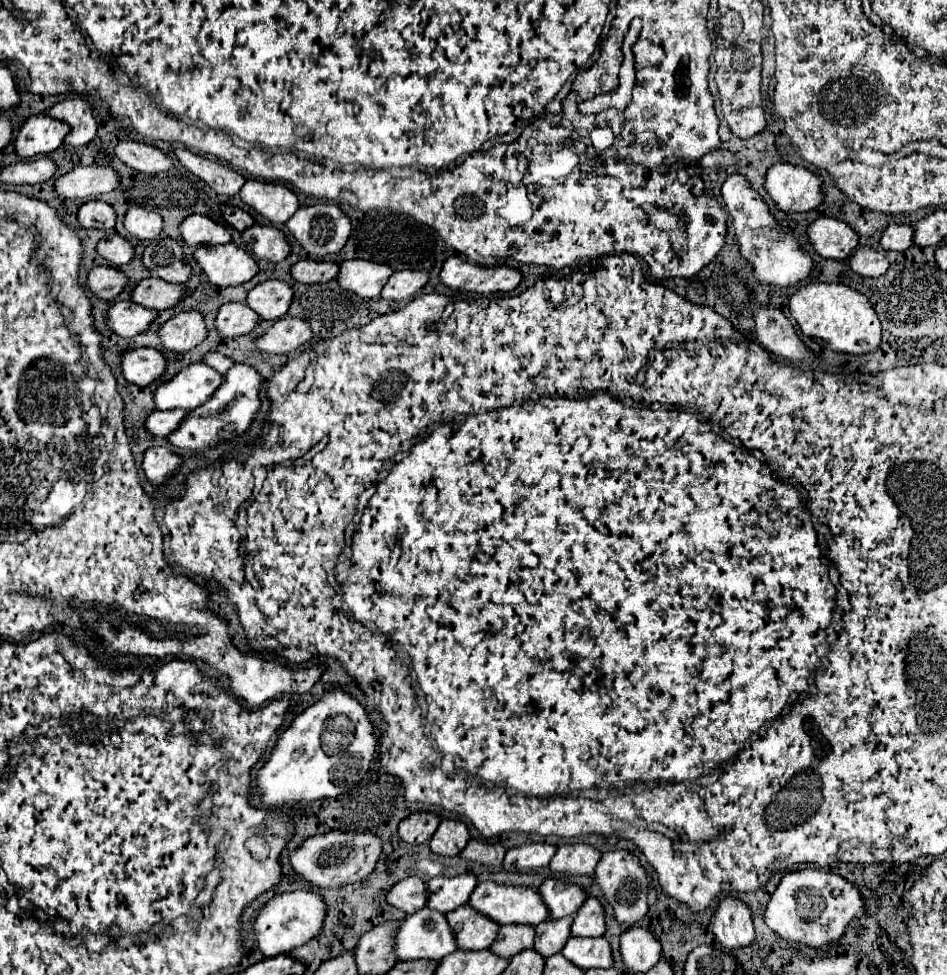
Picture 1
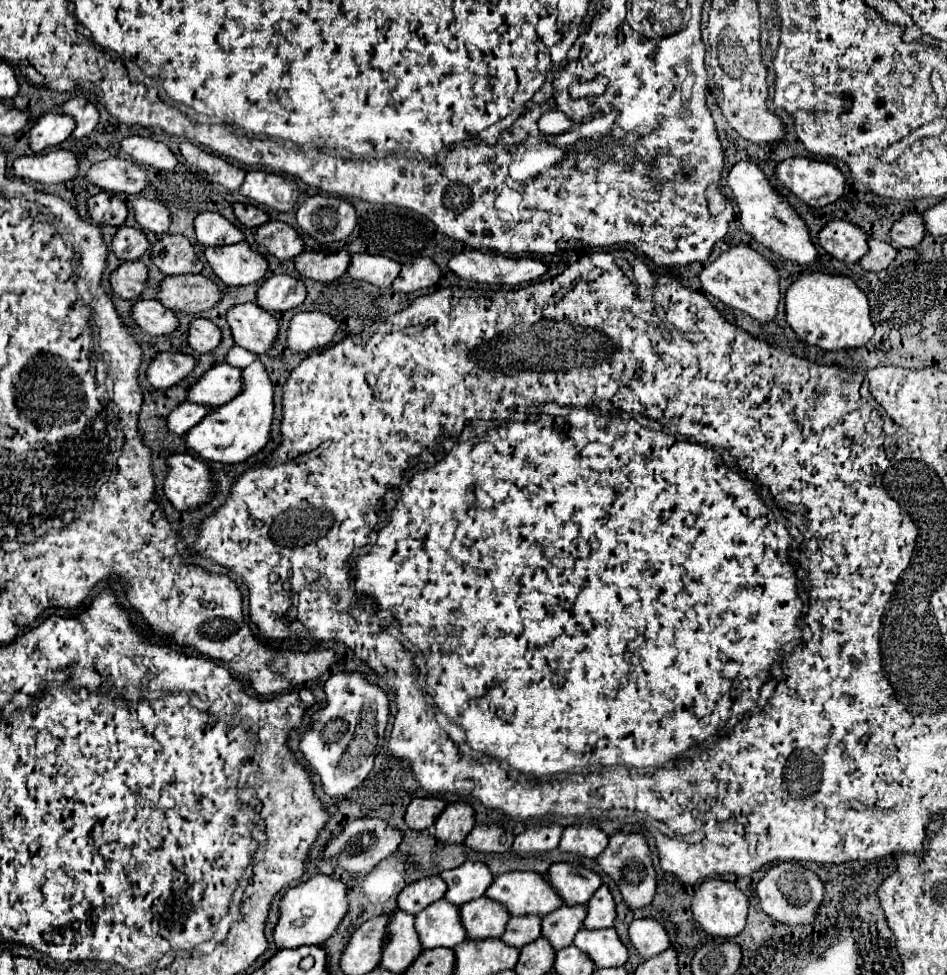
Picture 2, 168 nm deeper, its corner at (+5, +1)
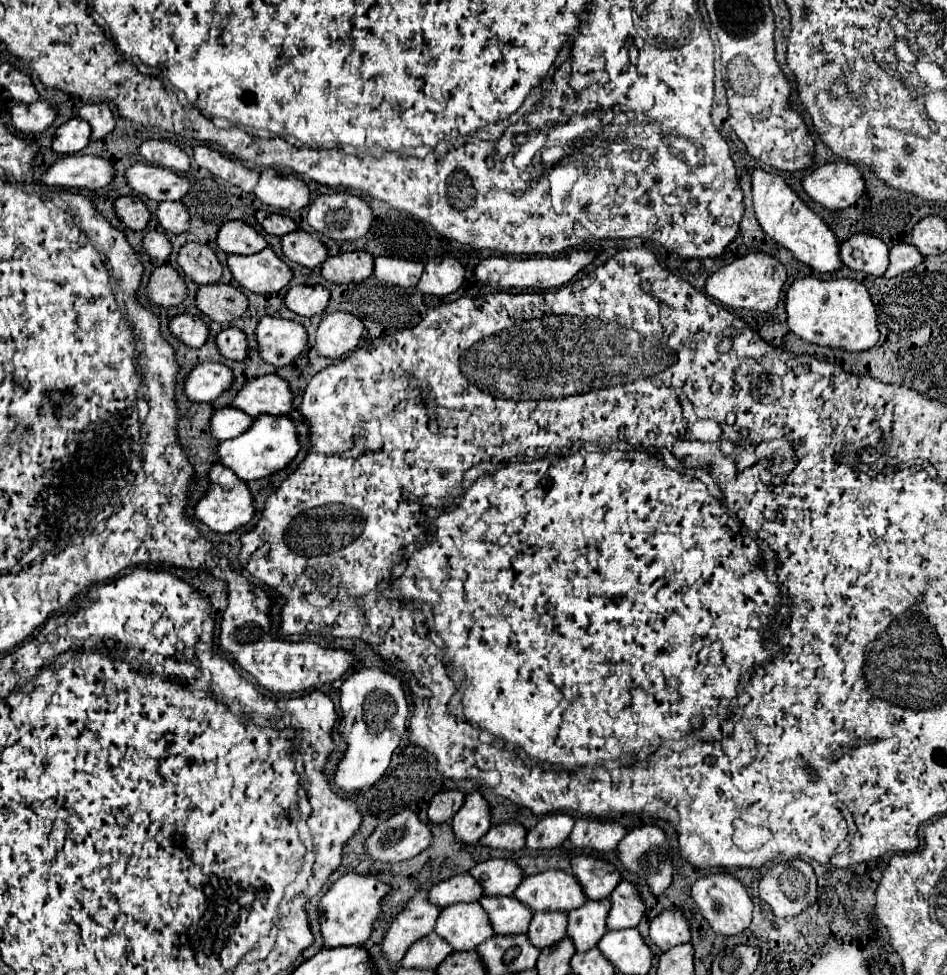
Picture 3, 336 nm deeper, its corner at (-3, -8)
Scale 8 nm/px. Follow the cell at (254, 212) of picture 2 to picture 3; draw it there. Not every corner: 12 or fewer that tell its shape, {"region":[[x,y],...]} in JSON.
{"region":[[256,211],[256,221],[270,235],[296,231],[292,217]]}

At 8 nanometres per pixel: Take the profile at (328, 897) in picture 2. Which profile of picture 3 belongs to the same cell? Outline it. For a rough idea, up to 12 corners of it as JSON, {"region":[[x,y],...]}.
{"region":[[348,873],[320,899],[324,949],[362,945],[388,885]]}

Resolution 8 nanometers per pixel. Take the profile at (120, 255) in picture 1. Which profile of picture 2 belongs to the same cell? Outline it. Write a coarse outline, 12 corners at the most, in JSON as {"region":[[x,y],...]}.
{"region":[[122,226],[112,240],[112,252],[122,260],[142,258],[146,234]]}

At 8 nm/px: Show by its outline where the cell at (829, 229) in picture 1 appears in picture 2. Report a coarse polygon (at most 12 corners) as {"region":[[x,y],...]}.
{"region":[[832,220],[820,246],[838,260],[858,262],[868,234],[848,220]]}

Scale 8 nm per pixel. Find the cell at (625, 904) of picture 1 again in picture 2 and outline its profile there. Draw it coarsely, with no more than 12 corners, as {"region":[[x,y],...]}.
{"region":[[642,834],[610,836],[596,860],[632,910],[656,894]]}

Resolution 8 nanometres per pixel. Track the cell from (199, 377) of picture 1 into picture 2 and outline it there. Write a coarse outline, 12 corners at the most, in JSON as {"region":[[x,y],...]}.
{"region":[[212,366],[190,390],[188,400],[228,404],[242,392],[242,370]]}

